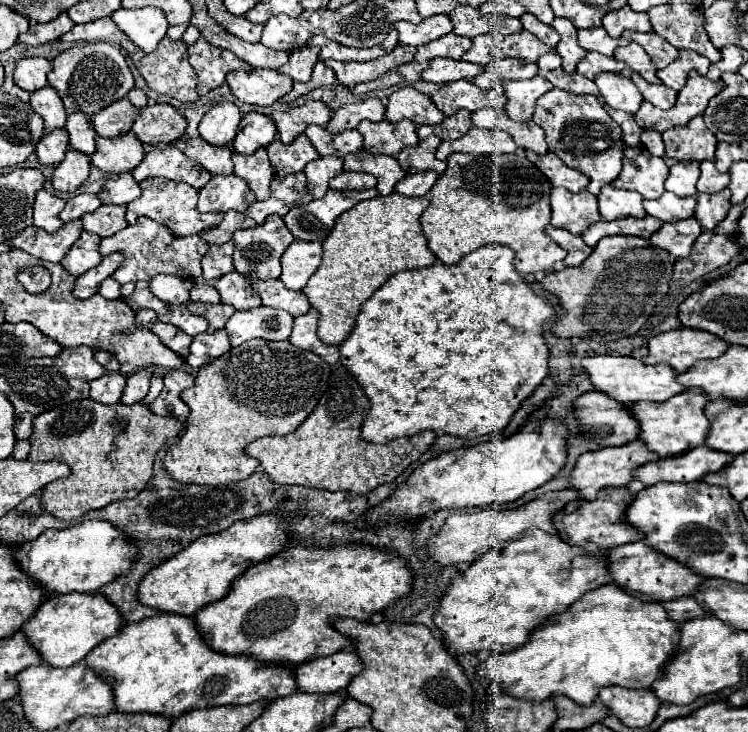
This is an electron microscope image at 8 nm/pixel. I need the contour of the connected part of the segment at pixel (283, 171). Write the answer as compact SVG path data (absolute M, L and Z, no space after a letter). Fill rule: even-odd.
M304 133L298 135L290 145L284 145L282 141L272 141L266 151L270 157L270 165L278 177L300 173L310 161L316 161L320 157Z

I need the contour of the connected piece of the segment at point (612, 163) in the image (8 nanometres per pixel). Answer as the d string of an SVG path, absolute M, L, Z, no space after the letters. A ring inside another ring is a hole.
M562 89L548 91L536 105L534 117L546 133L548 147L568 167L590 177L588 191L598 195L600 189L612 183L622 169L622 129L608 117L602 103L594 95L574 95Z

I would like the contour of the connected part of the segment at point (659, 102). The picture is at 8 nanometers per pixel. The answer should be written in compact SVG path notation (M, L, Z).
M632 73L630 79L632 79L632 83L640 89L642 97L644 97L646 101L650 101L654 107L670 109L670 107L676 103L678 93L672 91L670 87L664 87L664 85L652 85L652 83L644 81L642 75L636 75L636 73Z

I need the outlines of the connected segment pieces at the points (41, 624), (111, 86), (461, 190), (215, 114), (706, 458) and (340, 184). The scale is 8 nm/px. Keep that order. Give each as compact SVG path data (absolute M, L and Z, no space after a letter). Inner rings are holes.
M66 593L48 597L34 617L22 627L28 635L30 643L42 653L44 663L52 667L70 667L82 661L94 647L98 647L104 639L114 637L122 631L120 611L104 599L100 593Z
M84 43L62 51L52 61L52 71L48 73L48 85L58 91L68 113L80 111L90 117L100 109L112 105L114 101L126 97L128 91L134 87L134 77L118 47L110 43Z
M452 153L448 157L448 169L438 177L432 191L428 193L430 207L422 215L422 229L428 239L428 247L432 253L446 265L458 263L470 251L488 245L502 243L508 245L520 263L516 269L520 275L530 275L536 271L550 271L556 261L566 257L566 251L544 235L546 225L550 223L550 183L540 169L530 163L522 153L512 155L468 155L468 153Z
M222 101L204 115L198 131L212 145L228 145L236 137L240 119L240 109L234 103Z
M700 445L676 457L664 457L656 463L648 463L636 469L636 479L644 485L654 485L658 481L700 481L708 473L720 471L732 461L730 455L722 451L712 451L708 445Z
M342 171L330 181L330 189L336 191L364 191L364 189L374 189L376 179L368 173L348 173Z

